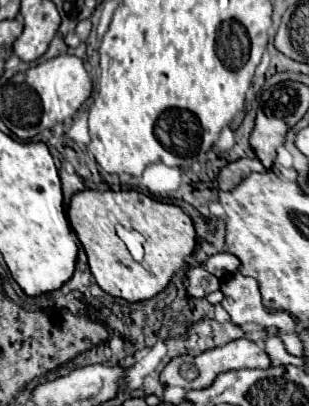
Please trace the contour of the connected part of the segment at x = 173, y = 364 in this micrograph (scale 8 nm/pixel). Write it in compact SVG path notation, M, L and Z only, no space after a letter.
M237 339L237 341L231 341L223 347L217 347L217 349L211 349L211 351L205 351L197 357L175 357L167 363L167 367L161 371L159 375L159 381L165 385L165 387L183 387L183 389L203 389L207 385L213 383L213 379L219 375L219 373L225 373L225 371L233 371L233 369L267 369L269 367L269 357L267 353L263 351L261 345L249 341L249 339Z

